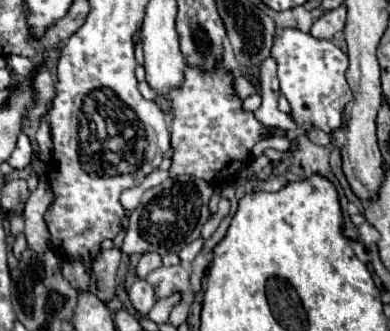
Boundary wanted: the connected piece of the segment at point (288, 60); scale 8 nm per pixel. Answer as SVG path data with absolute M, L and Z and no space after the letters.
M286 27L274 35L272 57L278 65L280 91L290 101L296 125L304 129L314 125L324 133L338 129L342 123L342 109L352 99L352 91L344 77L348 69L346 53L328 39L316 39L296 27Z

